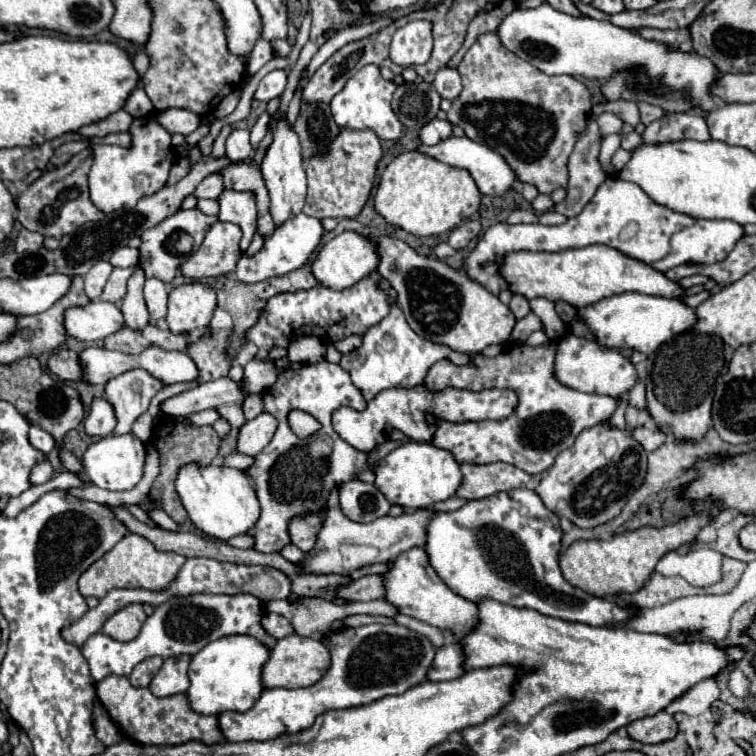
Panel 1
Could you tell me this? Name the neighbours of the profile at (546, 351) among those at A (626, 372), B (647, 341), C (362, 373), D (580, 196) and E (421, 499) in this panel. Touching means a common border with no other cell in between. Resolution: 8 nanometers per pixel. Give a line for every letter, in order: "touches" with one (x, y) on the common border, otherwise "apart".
A: touches (569, 386)
B: apart
C: touches (448, 360)
D: apart
E: touches (446, 450)

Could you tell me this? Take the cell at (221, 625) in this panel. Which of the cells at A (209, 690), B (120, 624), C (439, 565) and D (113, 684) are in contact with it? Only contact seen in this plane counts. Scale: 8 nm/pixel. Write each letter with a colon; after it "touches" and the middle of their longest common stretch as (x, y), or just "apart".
A: touches (233, 634)
B: touches (127, 640)
C: apart
D: touches (112, 674)

